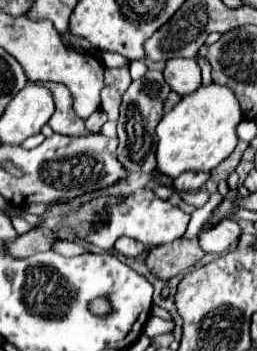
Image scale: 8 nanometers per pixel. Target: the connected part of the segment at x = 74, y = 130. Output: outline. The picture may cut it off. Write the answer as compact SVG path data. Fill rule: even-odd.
M28 81L28 83L46 85L52 91L56 111L50 117L48 125L54 129L54 133L68 135L68 137L84 137L84 135L88 135L88 131L84 127L84 121L74 115L74 111L72 111L72 95L62 83L50 83L50 81Z

